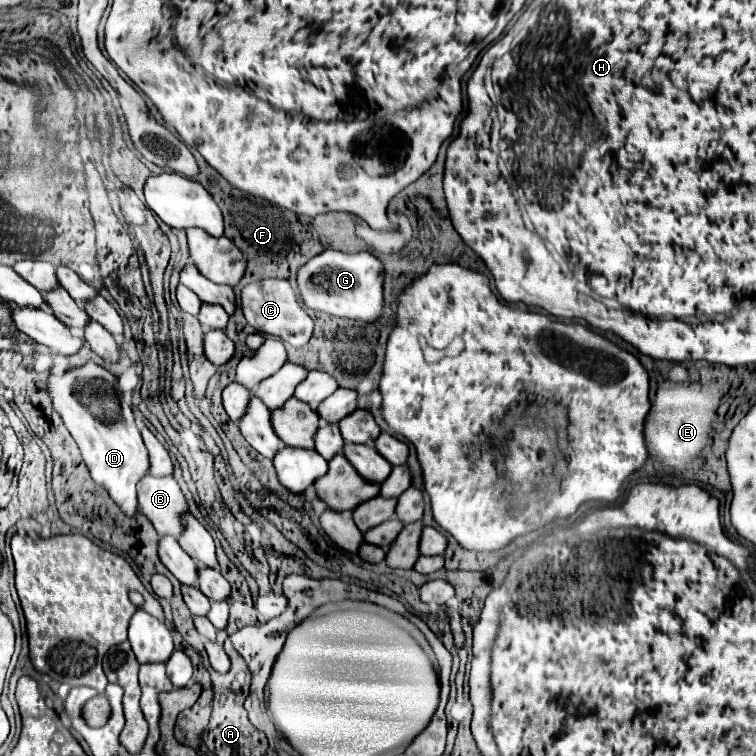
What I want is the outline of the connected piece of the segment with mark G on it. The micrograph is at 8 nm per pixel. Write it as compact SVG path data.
M323 250L297 270L297 288L307 308L327 312L339 318L373 322L381 316L383 308L383 266L369 254L345 254L337 250Z

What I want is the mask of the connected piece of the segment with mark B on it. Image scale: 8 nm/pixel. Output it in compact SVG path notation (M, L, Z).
M151 474L143 476L137 488L139 510L153 522L159 536L181 534L181 512L187 510L185 496L173 476L155 478Z

